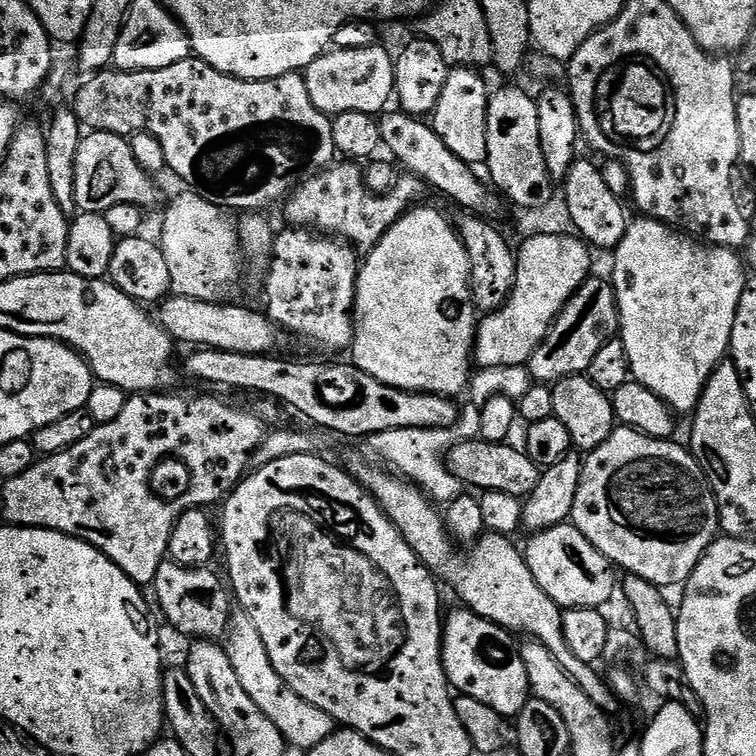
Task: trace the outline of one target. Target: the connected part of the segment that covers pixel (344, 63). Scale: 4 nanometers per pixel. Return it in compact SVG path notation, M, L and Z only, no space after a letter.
M383 46L362 50L329 50L310 67L303 69L302 75L306 90L310 90L310 102L314 102L318 110L329 114L350 110L383 113L389 107L388 99L392 100L396 91L394 56Z

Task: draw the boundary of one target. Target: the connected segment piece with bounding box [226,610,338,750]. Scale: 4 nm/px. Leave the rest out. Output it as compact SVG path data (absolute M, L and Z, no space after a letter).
M233 611L232 621L229 622L226 633L226 647L230 666L234 666L234 674L238 674L238 682L242 682L242 690L246 690L254 706L258 706L258 710L262 710L262 714L266 714L266 718L270 718L270 722L278 726L278 730L284 735L288 744L307 750L318 746L318 742L330 738L330 734L337 731L336 721L330 718L330 714L326 714L326 710L318 710L310 706L310 702L298 698L298 694L294 694L294 690L286 686L278 670L274 670L266 654L266 645L258 635L254 622L250 622L247 612Z

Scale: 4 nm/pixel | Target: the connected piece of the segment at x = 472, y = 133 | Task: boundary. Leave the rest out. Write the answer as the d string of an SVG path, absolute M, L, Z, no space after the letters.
M453 67L438 97L437 106L430 115L432 129L438 134L438 138L442 138L442 142L446 142L446 150L453 152L457 158L462 158L462 162L473 166L484 166L488 163L486 118L490 87L484 81L484 74L475 68Z

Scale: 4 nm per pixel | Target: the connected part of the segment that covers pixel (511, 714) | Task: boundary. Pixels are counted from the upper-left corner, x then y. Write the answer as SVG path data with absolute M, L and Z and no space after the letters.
M456 606L442 620L440 657L449 685L459 695L486 702L505 718L515 718L530 699L526 662L520 657L520 644L509 629L482 618L467 606Z

